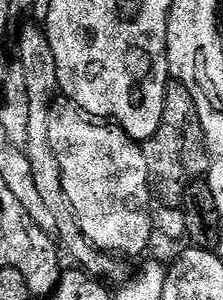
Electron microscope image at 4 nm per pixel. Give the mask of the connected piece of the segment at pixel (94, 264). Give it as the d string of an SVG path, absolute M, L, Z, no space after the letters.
M39 23L28 24L21 30L18 63L22 66L22 74L26 78L27 97L30 98L30 119L27 131L22 137L22 147L28 156L30 171L33 172L34 182L38 186L38 194L46 201L46 206L50 209L55 224L58 225L55 235L58 237L63 251L67 255L69 252L77 260L73 261L83 271L105 282L127 281L130 276L127 266L124 265L127 263L115 255L100 251L84 237L78 226L78 218L74 218L74 210L66 198L66 190L62 190L62 170L58 166L58 158L54 158L54 146L50 146L50 110L60 92L58 65L54 62L48 35L45 34Z

